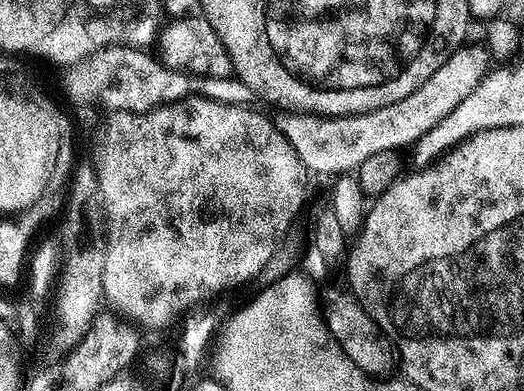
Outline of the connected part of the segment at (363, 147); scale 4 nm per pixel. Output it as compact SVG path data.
M480 42L469 43L466 46L469 48L464 47L457 47L452 56L446 58L446 62L442 62L442 66L438 66L438 70L434 70L434 74L430 74L430 78L426 78L426 82L422 82L413 92L406 94L406 98L402 98L398 102L390 102L390 106L382 106L378 110L370 110L357 116L330 116L327 118L313 116L305 112L280 110L274 116L275 126L284 135L286 142L290 142L290 146L294 146L294 154L298 154L298 158L302 158L304 167L309 173L321 172L322 175L330 176L330 178L351 173L358 169L360 164L366 162L366 158L370 158L372 154L402 150L406 144L408 146L415 145L416 141L422 138L422 134L426 134L426 130L434 130L434 126L438 126L438 122L442 122L442 118L446 118L446 114L450 114L450 110L454 110L454 106L458 106L458 102L462 102L462 98L466 98L466 94L470 94L470 90L474 90L474 86L478 86L478 82L482 82L484 75L490 71L487 47Z

